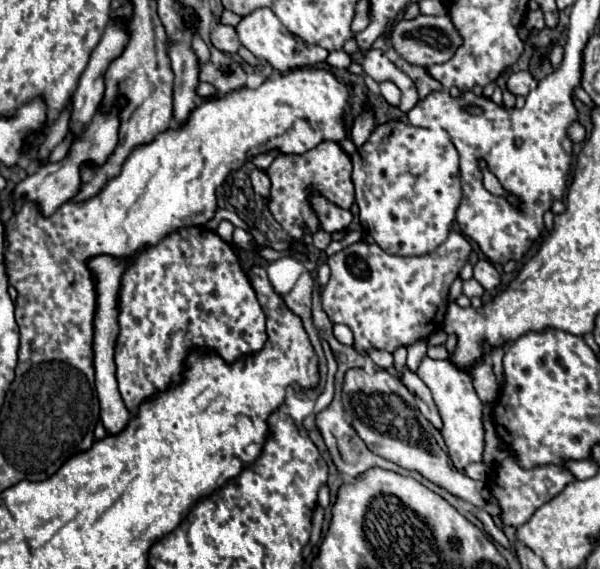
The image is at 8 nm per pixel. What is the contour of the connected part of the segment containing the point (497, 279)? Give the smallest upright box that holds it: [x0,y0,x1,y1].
[473,260,501,290]

